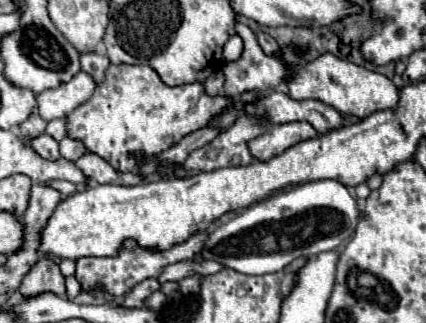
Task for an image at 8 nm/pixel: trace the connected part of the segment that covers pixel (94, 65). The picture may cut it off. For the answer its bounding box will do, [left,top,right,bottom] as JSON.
[80,51,110,83]

